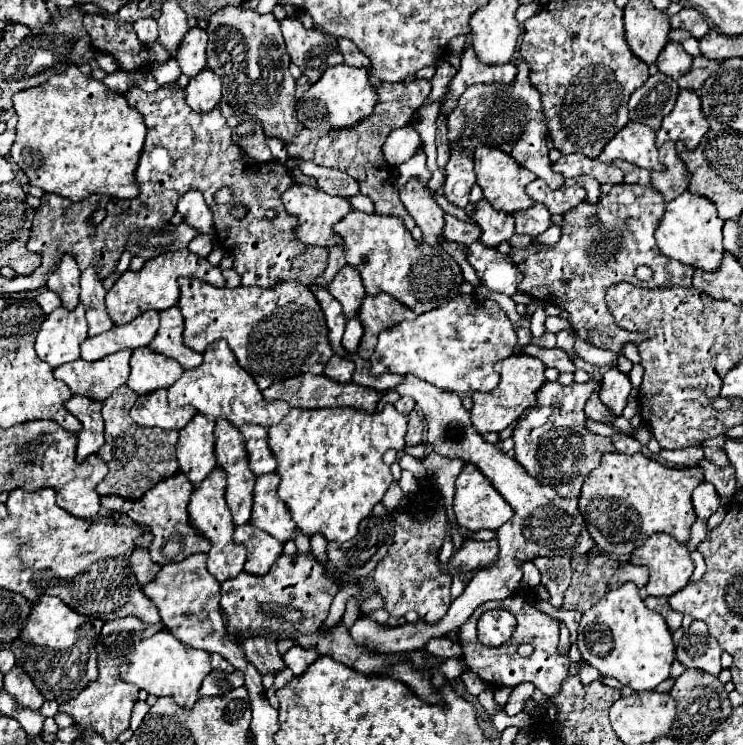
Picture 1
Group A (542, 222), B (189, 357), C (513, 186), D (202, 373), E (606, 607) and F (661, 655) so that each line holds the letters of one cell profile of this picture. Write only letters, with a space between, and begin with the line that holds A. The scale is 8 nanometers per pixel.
A
B
C
D
E F

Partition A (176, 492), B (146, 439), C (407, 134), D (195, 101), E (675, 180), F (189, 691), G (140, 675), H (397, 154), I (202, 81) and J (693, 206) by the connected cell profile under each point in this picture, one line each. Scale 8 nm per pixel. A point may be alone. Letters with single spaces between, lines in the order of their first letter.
A
B
C H
D I
E
F G
J

